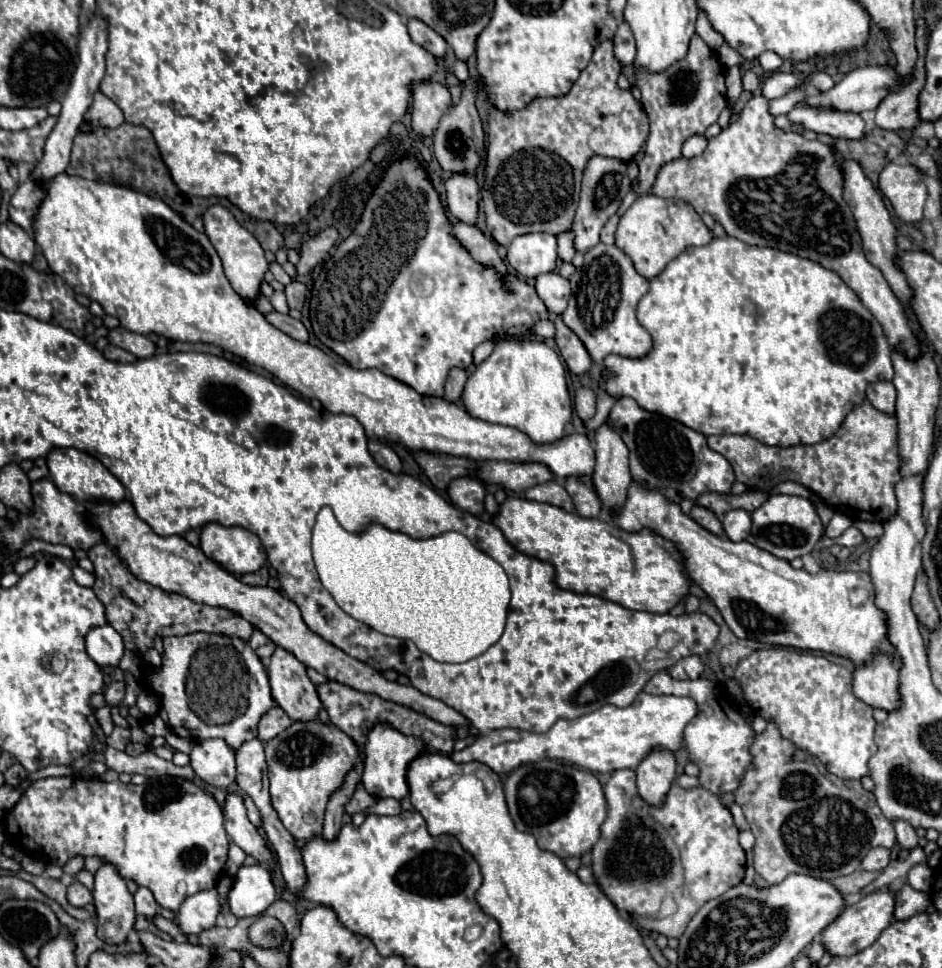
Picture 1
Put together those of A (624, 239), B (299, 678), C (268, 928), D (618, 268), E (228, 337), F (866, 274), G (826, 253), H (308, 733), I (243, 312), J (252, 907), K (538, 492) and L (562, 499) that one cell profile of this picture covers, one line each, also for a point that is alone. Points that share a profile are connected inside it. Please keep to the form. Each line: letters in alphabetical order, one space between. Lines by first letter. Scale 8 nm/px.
A
B
C
D
E I
F G
H
J
K L

